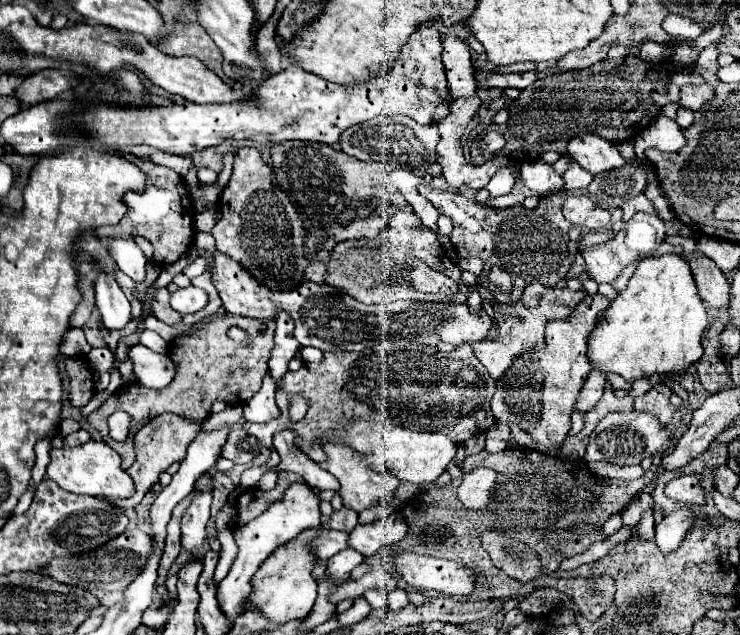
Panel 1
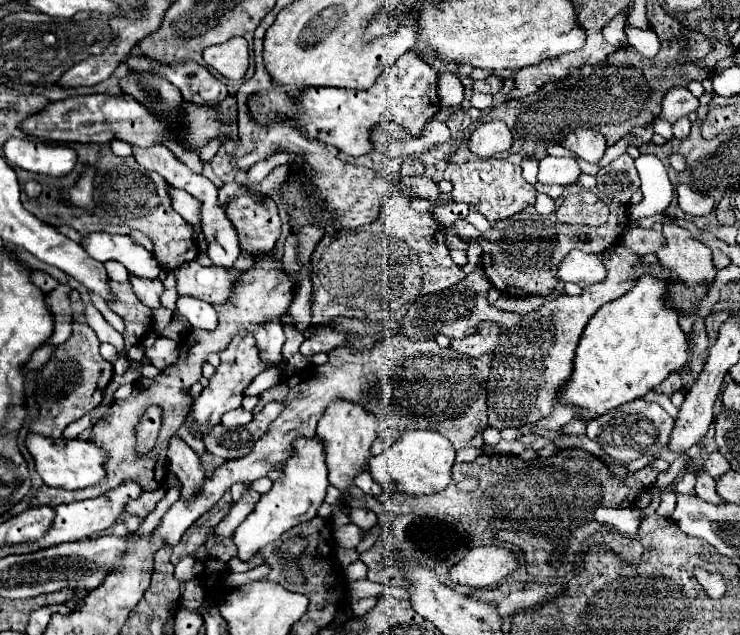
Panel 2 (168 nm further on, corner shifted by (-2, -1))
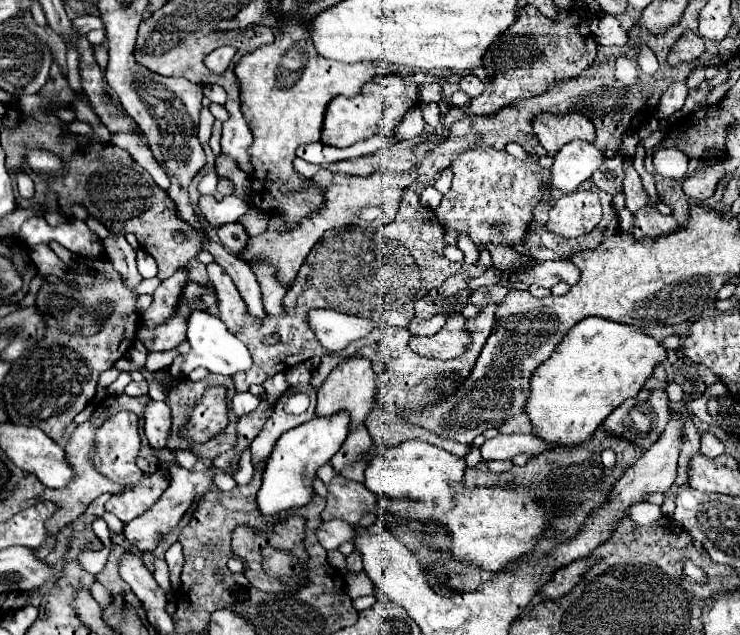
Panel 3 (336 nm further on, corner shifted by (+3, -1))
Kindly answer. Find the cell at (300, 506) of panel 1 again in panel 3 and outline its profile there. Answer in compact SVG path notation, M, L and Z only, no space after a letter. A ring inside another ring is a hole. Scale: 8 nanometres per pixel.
M335 413L335 417L315 417L279 437L271 457L267 459L261 489L257 491L257 503L263 515L273 517L281 511L309 503L313 495L311 481L317 473L317 467L327 463L341 449L349 433L347 425L349 425L347 413Z

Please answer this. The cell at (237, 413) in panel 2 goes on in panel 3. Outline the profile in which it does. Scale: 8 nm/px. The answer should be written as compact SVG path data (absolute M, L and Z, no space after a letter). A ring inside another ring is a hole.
M249 391L237 393L237 395L233 397L233 413L235 413L237 417L247 415L247 413L251 413L259 403L261 403L261 399L255 397L255 395L251 395Z

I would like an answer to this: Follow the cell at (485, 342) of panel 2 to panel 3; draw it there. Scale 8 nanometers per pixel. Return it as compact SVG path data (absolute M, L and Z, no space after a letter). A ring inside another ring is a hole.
M461 315L447 317L445 325L431 337L411 337L409 347L421 357L455 359L471 343L469 333L463 329L465 319Z

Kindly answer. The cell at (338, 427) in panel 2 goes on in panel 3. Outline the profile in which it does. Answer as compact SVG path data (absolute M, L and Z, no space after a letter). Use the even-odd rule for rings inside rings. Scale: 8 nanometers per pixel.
M351 357L349 361L337 365L337 369L329 373L327 381L323 381L321 389L317 391L317 415L321 417L339 411L349 411L351 413L349 429L357 427L359 423L365 423L375 403L375 381L377 381L377 373L371 369L371 361L365 357Z

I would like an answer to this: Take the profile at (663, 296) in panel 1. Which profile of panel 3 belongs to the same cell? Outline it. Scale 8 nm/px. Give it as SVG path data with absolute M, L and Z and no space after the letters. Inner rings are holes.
M587 317L579 325L575 325L563 341L555 347L551 357L543 361L531 373L529 381L529 399L525 403L525 413L531 421L533 435L543 439L551 447L563 447L563 449L575 449L575 445L581 445L583 441L591 439L595 429L625 401L631 397L637 397L639 389L645 385L645 379L651 375L653 367L667 359L665 349L655 341L653 337L641 333L641 329L631 325L619 325L613 321L607 321L603 317Z

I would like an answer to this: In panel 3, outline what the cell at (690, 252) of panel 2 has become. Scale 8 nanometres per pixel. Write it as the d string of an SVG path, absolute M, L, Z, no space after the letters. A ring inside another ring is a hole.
M645 205L635 213L633 221L633 237L643 239L643 237L659 237L667 235L677 229L677 221L673 215L661 215L655 207Z

